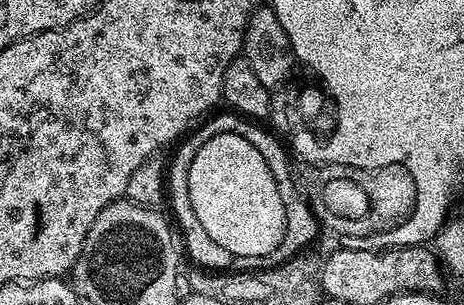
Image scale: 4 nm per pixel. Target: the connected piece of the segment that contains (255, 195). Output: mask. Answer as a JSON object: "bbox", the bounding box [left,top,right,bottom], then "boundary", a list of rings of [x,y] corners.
{"bbox":[189,133,287,259],"boundary":[[[238,133],[217,135],[216,141],[209,141],[193,160],[189,191],[195,219],[203,223],[203,231],[207,231],[207,235],[211,235],[211,239],[234,259],[263,259],[283,243],[287,201],[281,198],[277,177],[266,159],[259,155],[258,148]]]}

